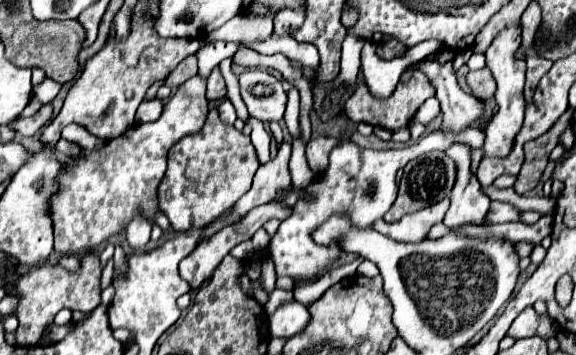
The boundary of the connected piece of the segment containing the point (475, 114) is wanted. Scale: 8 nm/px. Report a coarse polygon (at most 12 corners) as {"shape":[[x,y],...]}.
{"shape":[[418,62],[430,76],[444,132],[462,132],[482,118],[482,102],[462,92],[452,62]]}

